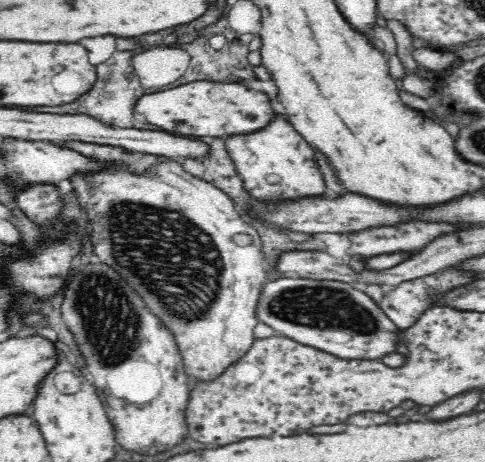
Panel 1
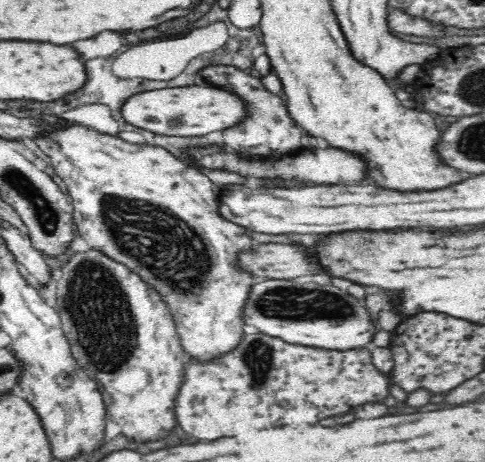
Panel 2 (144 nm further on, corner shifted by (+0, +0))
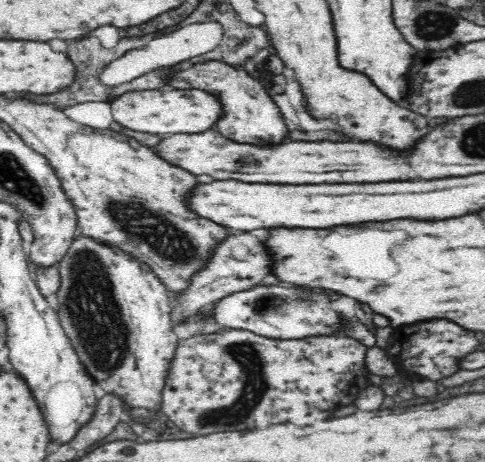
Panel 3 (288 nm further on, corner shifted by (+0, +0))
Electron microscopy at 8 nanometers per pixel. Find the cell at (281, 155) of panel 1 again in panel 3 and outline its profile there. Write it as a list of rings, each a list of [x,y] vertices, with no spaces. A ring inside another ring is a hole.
[[[218,60],[204,62],[204,64],[196,64],[188,70],[172,74],[170,86],[174,86],[174,88],[200,88],[200,90],[212,92],[214,96],[224,100],[224,118],[220,118],[220,122],[216,124],[216,130],[220,132],[220,136],[224,136],[228,140],[232,138],[232,142],[280,144],[284,138],[290,136],[288,126],[284,124],[284,116],[280,114],[278,106],[270,98],[266,86],[242,68],[232,68],[226,62],[218,62]]]

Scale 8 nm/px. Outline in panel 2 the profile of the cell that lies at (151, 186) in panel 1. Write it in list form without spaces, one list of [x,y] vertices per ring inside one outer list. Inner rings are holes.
[[[82,124],[64,126],[64,130],[56,128],[34,142],[46,156],[50,156],[52,168],[70,190],[74,224],[78,224],[80,238],[88,242],[90,250],[102,252],[128,266],[160,294],[170,310],[188,360],[196,364],[212,364],[236,350],[246,336],[242,330],[246,324],[244,306],[254,288],[252,272],[240,264],[240,256],[250,254],[254,248],[250,236],[246,236],[246,228],[222,216],[220,190],[216,190],[216,184],[166,148],[130,144]]]

